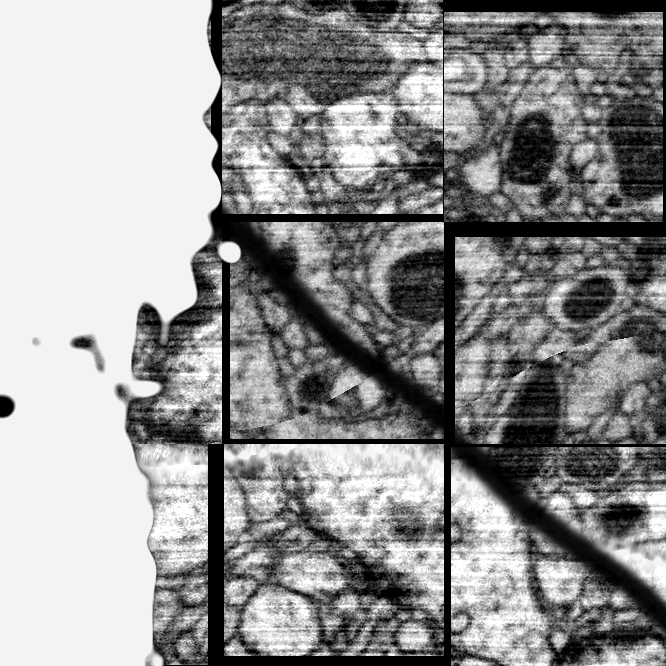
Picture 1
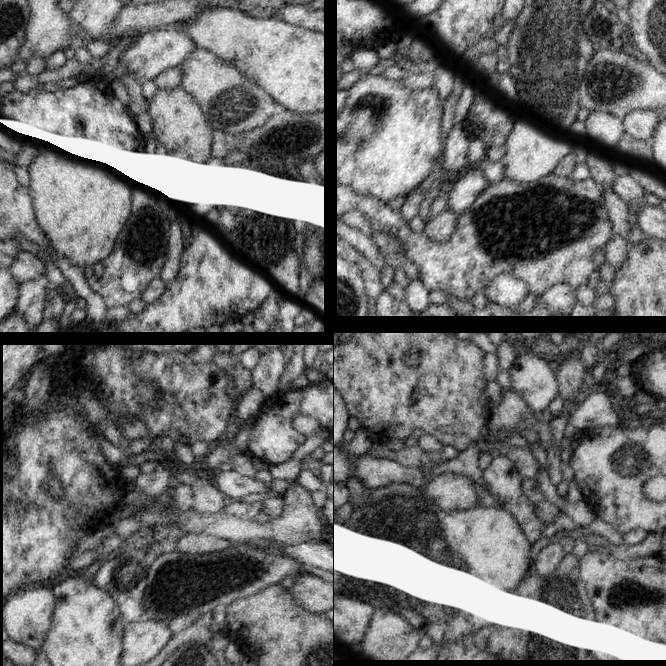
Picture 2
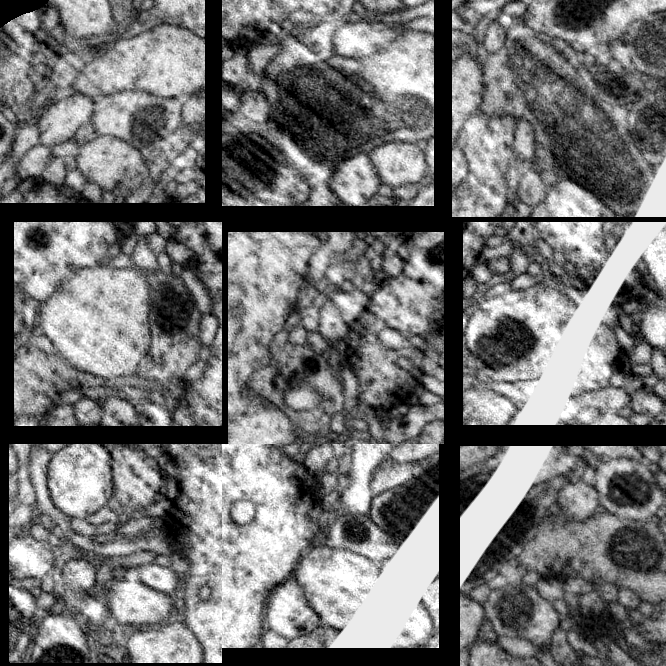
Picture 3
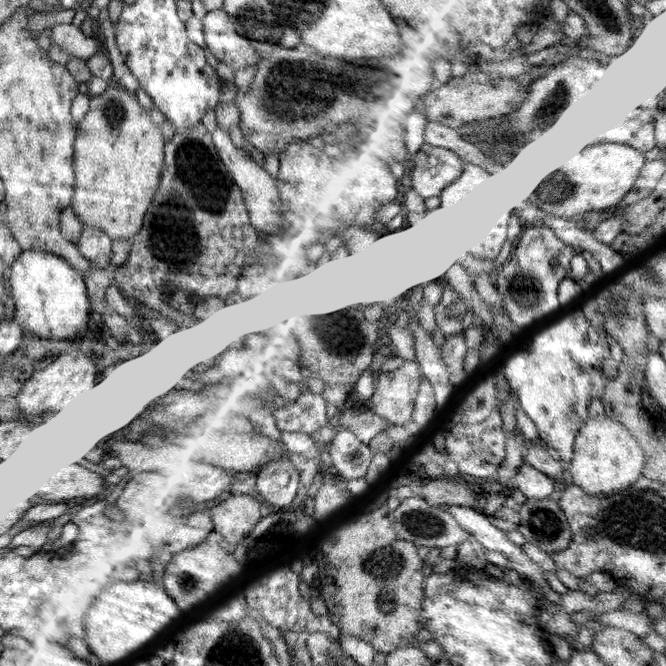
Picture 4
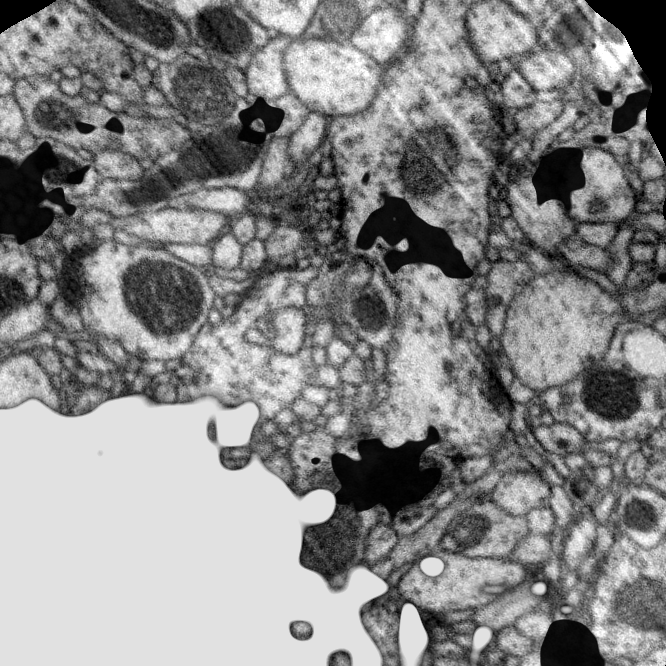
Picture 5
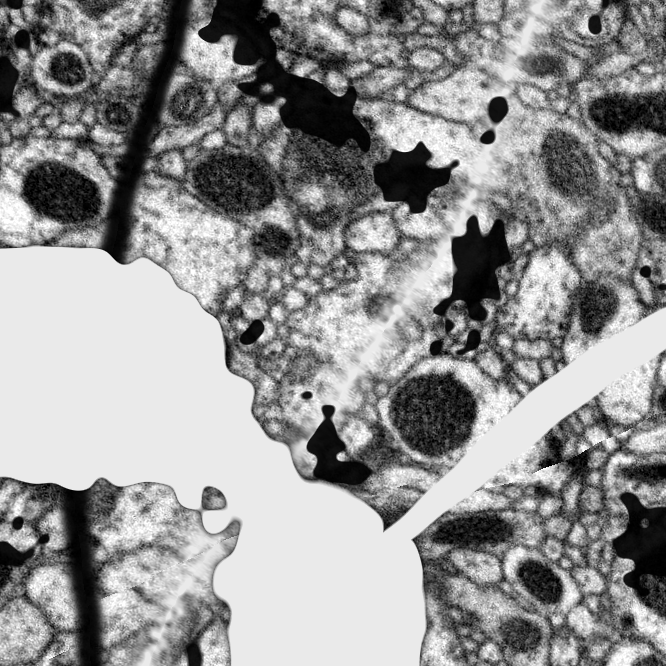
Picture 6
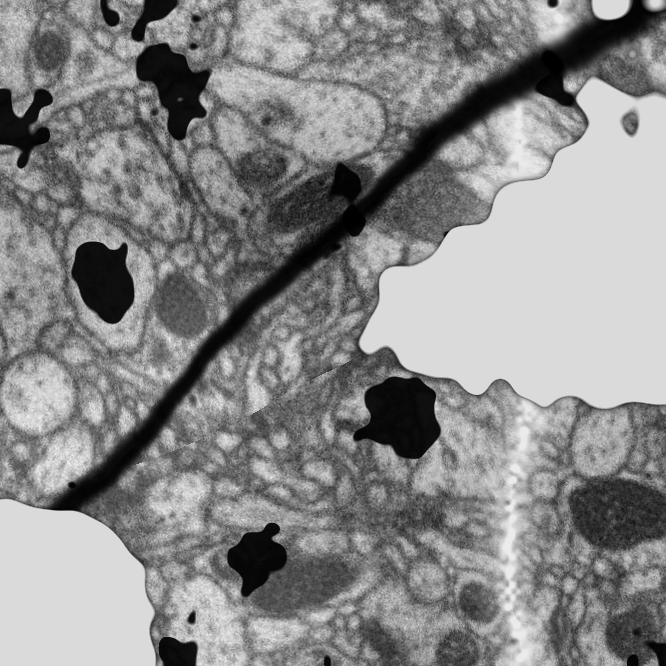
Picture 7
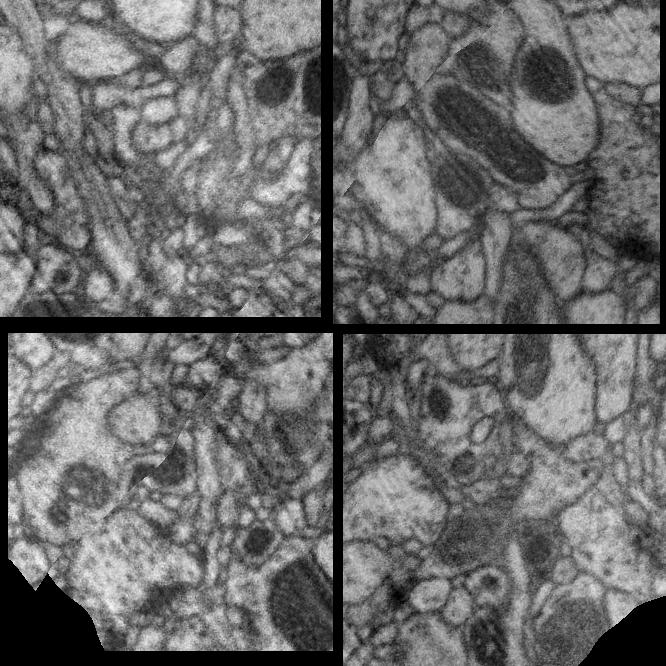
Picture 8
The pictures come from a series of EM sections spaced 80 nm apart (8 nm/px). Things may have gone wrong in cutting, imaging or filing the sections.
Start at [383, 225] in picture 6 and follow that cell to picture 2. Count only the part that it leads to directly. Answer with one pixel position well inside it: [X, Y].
[343, 620]

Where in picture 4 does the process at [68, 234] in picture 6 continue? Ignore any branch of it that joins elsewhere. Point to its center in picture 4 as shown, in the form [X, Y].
[119, 157]

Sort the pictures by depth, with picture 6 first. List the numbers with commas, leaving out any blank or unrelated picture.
6, 5, 1, 3, 2, 7, 8, 4

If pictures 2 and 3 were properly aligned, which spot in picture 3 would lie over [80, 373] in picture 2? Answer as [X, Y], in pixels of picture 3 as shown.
[204, 449]

